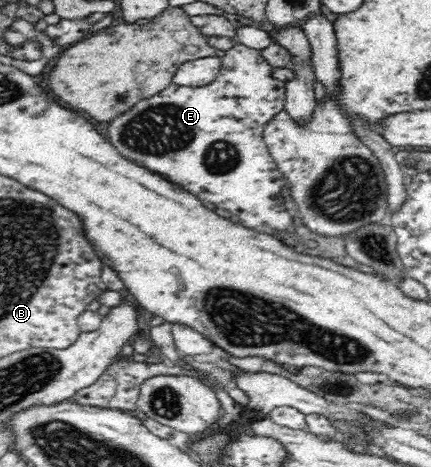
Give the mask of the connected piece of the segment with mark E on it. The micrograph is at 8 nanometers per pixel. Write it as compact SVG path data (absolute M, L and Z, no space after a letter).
M234 44L221 60L222 70L211 84L192 87L172 82L153 98L137 102L127 114L115 118L115 122L109 124L109 142L121 156L135 164L163 174L202 202L212 202L217 208L228 210L239 218L240 225L267 234L292 234L296 226L281 195L281 188L288 180L280 172L263 138L265 125L284 110L286 82L272 75L274 67L260 50L244 44Z

